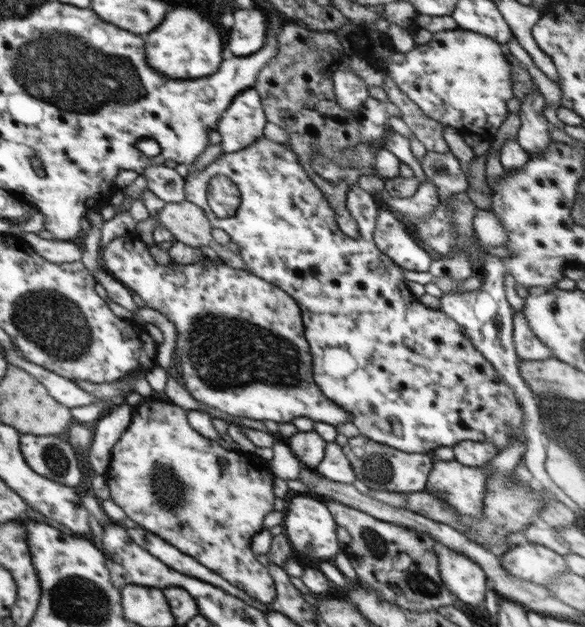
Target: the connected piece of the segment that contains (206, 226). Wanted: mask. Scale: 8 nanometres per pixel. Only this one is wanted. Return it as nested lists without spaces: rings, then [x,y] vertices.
[[[184,199],[182,202],[166,203],[165,207],[156,216],[149,215],[146,220],[138,222],[135,227],[135,233],[146,245],[153,246],[156,244],[153,240],[153,230],[156,225],[162,225],[164,228],[167,228],[177,242],[182,242],[182,244],[192,247],[210,246],[210,248],[215,250],[219,259],[227,266],[236,269],[246,269],[246,265],[238,254],[232,252],[228,246],[222,246],[214,241],[212,237],[213,224],[206,217],[204,210],[189,200]]]

